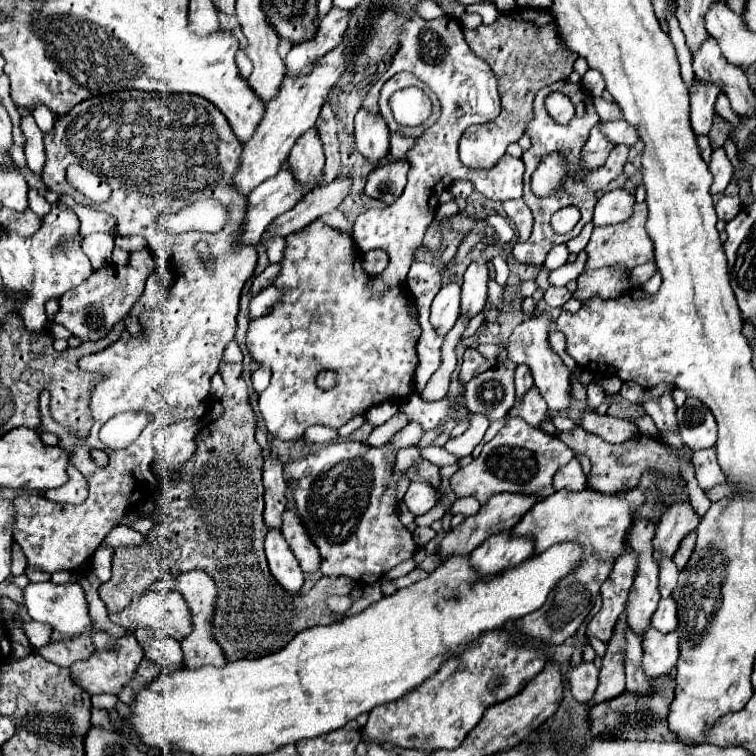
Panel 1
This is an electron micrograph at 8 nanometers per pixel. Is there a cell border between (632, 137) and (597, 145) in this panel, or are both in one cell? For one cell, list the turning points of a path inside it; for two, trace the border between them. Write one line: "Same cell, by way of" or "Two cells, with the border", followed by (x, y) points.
Two cells, with the border (603, 122), (601, 132), (603, 133), (603, 136), (607, 137), (607, 140), (614, 142), (615, 146)

